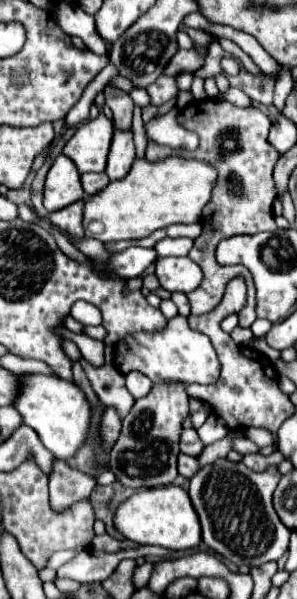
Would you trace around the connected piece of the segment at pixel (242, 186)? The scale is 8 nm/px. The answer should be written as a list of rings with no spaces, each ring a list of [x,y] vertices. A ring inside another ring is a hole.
[[[215,99],[189,103],[185,109],[179,111],[177,121],[179,121],[179,125],[183,125],[183,129],[199,135],[199,147],[195,151],[187,151],[183,157],[203,159],[219,171],[211,203],[203,209],[203,217],[201,217],[201,223],[205,225],[203,233],[201,233],[201,237],[195,239],[193,249],[189,251],[189,259],[195,261],[203,271],[201,285],[195,291],[187,293],[189,303],[191,303],[191,315],[201,315],[201,313],[211,311],[221,301],[225,285],[233,277],[243,275],[247,281],[247,305],[239,313],[239,325],[251,327],[251,323],[257,319],[253,277],[251,277],[249,269],[217,265],[215,247],[219,241],[223,241],[227,237],[277,229],[277,225],[273,221],[273,211],[271,211],[273,201],[277,197],[275,181],[273,181],[273,167],[281,155],[267,140],[272,122],[269,121],[267,115],[263,115],[253,105],[247,109],[241,109],[227,101],[219,103]]]

